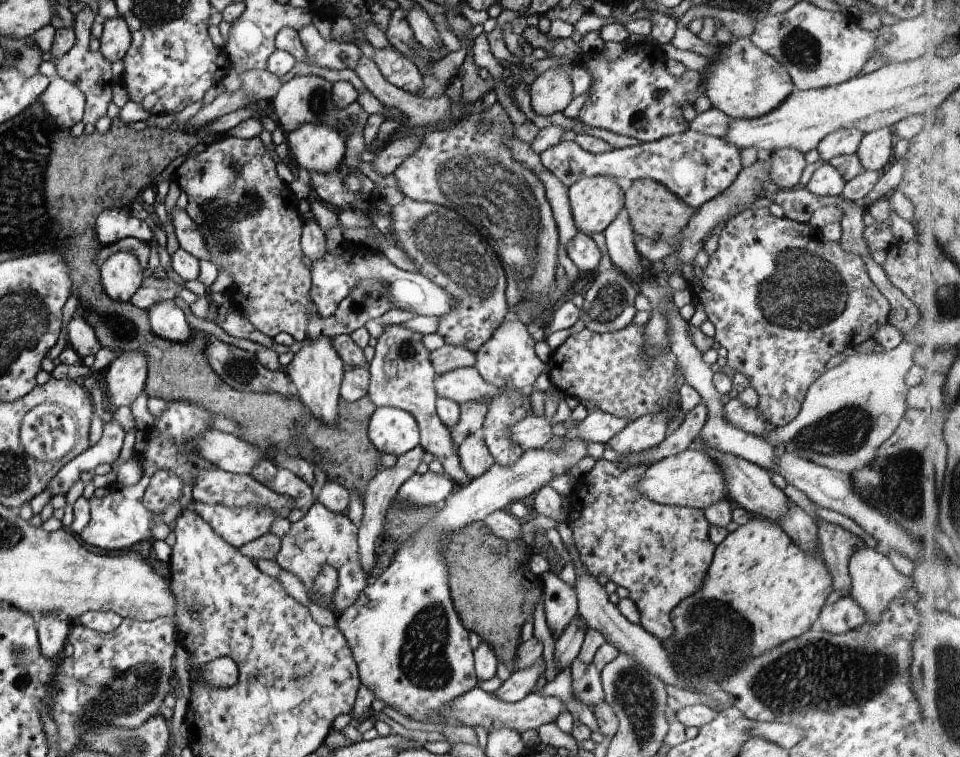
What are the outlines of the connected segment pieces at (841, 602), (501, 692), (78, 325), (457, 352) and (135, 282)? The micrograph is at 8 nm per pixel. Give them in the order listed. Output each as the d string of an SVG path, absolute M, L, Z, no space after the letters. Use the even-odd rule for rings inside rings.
M851 596L840 597L832 605L822 607L819 620L824 630L831 633L846 633L857 629L867 621L866 613Z
M543 657L537 658L534 664L525 669L512 671L510 678L504 681L502 686L492 694L505 703L517 703L523 701L532 688L536 686L538 679L545 671Z
M76 312L67 323L66 330L68 346L74 350L80 360L86 356L95 356L100 350L101 346L94 329L85 318L77 315Z
M446 343L430 353L430 360L436 375L443 375L464 367L474 367L476 353L465 346L454 346Z
M118 251L100 266L100 282L104 292L113 300L128 302L146 277L134 254Z

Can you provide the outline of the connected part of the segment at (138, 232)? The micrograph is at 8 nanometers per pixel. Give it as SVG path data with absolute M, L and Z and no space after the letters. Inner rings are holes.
M114 207L99 214L95 222L98 240L103 245L114 244L123 238L152 240L152 229L144 219L138 219L130 212L130 207Z

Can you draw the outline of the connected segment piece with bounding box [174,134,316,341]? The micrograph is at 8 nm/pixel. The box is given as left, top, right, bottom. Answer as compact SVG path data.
M218 136L214 142L205 145L204 151L188 155L175 170L174 178L188 195L185 209L202 233L211 256L209 261L218 270L224 268L232 274L234 287L228 294L242 308L254 328L272 340L280 333L289 334L295 341L306 339L308 314L316 308L309 293L311 270L302 261L305 255L301 247L304 220L297 207L299 198L278 177L276 162L260 137Z

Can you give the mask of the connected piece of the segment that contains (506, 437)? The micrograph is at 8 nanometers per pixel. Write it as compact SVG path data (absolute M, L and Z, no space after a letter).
M508 389L498 393L487 406L487 415L481 429L481 435L487 444L488 450L492 453L496 463L509 465L513 463L522 453L521 444L514 442L511 437L511 428L532 412L532 401L530 397L523 395L521 389Z

